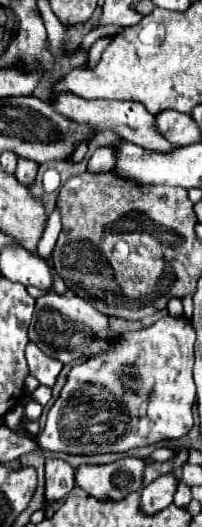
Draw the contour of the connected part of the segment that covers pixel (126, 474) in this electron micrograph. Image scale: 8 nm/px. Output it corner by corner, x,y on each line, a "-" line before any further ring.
120,458
112,464
82,464
76,470
76,484
98,500
120,500
130,492
142,490
144,462
140,458

